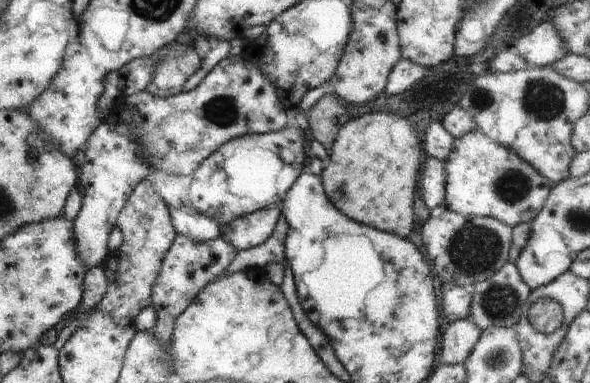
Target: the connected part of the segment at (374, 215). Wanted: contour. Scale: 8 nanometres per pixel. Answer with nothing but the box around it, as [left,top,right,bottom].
[320,111,421,239]

